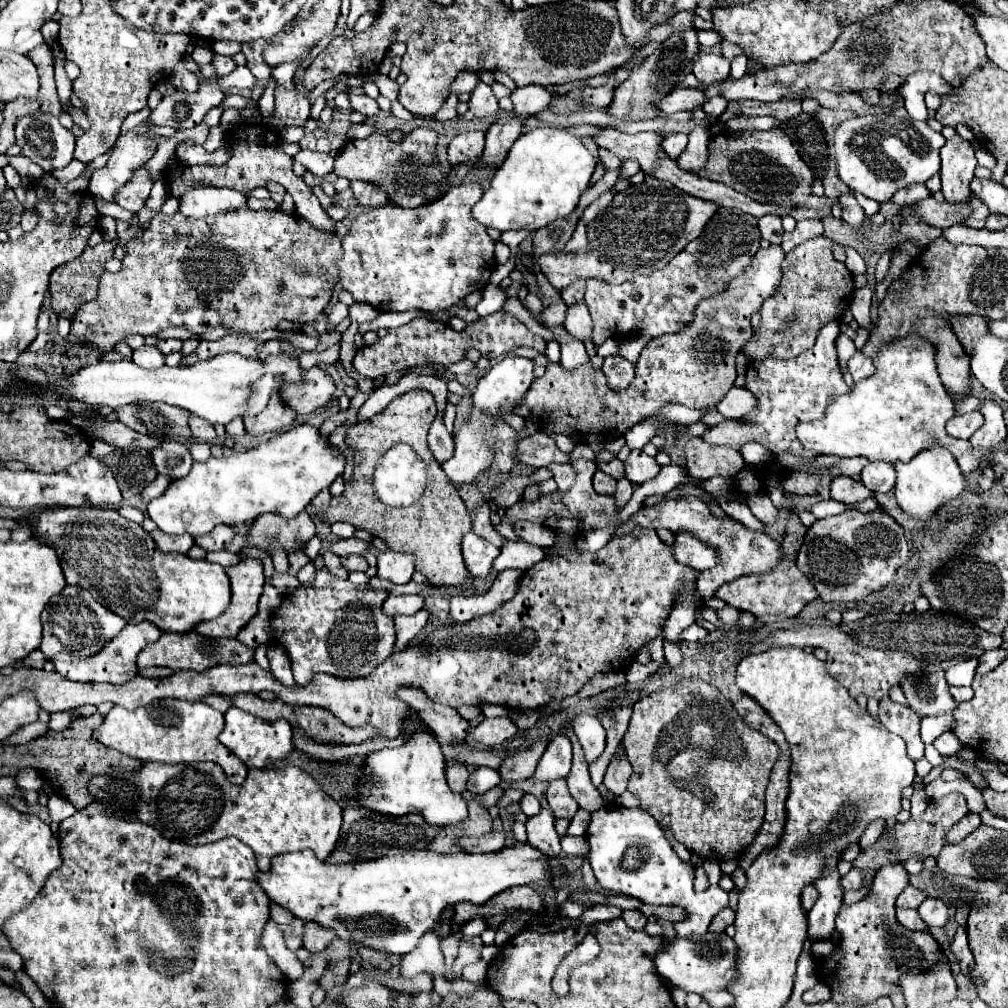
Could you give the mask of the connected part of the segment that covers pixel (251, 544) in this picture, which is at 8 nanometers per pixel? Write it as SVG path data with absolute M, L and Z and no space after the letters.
M301 512L299 518L285 520L277 514L259 516L249 530L245 548L259 548L269 554L269 540L275 538L285 552L301 552L305 542L315 536L315 524L307 512Z

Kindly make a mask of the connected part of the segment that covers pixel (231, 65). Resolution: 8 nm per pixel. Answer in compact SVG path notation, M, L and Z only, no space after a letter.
M215 56L213 58L213 62L211 62L215 68L217 68L217 72L223 76L223 74L231 74L235 68L237 68L237 64L233 62L233 58L231 56Z

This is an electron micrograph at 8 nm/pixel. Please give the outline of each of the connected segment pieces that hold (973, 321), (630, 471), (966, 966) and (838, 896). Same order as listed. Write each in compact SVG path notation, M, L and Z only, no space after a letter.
M951 316L951 328L957 334L959 342L963 344L965 352L971 354L975 338L985 336L987 330L987 320L983 316Z
M631 450L631 454L625 460L625 476L633 484L643 484L647 480L653 480L659 474L661 466L655 462L655 458L643 454L643 450Z
M957 928L955 940L949 944L949 948L951 948L951 952L957 958L961 972L969 978L971 970L975 968L975 960L973 960L973 954L971 954L969 946L967 946L967 932L965 932L965 928Z
M829 860L829 874L815 882L819 890L819 898L809 912L809 938L811 940L827 940L835 932L835 916L841 908L843 888L839 884L837 860Z

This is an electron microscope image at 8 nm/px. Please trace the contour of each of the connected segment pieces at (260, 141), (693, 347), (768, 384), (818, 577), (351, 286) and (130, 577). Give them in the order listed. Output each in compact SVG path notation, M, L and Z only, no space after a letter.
M245 126L245 136L243 132L239 132L239 136L235 138L237 142L233 142L233 156L231 156L231 162L225 164L225 166L183 166L179 168L179 172L175 172L173 176L169 174L167 180L169 180L169 190L175 198L181 198L181 194L189 188L195 188L195 186L213 186L213 188L233 188L233 190L239 190L239 192L251 192L253 188L259 188L259 186L267 186L267 182L277 182L281 184L295 200L295 206L297 206L297 214L311 222L311 226L319 228L319 230L325 230L325 232L335 232L335 220L331 220L327 216L327 212L321 208L317 196L313 194L311 186L307 186L303 182L303 178L297 178L293 174L293 160L291 156L287 154L279 154L275 150L275 142L279 140L273 132L267 132L265 128L261 126Z
M775 244L765 250L761 248L753 256L747 270L741 276L733 278L729 282L729 288L723 294L719 294L715 298L707 298L697 306L695 320L687 328L683 328L677 334L667 334L667 336L649 340L649 344L639 354L639 360L635 364L635 380L627 390L621 390L621 392L611 390L605 380L605 374L601 370L595 370L591 364L581 366L577 370L565 370L561 364L549 364L547 372L541 378L533 380L523 402L519 402L519 406L515 406L515 414L523 416L523 418L527 418L527 416L543 418L543 412L545 412L553 418L555 434L565 434L565 436L573 438L577 444L593 444L593 442L605 444L609 440L623 436L635 424L641 424L643 420L655 416L669 402L683 404L687 408L705 408L705 406L719 404L721 398L735 384L735 376L737 376L735 358L753 334L753 328L749 324L751 314L757 312L761 308L761 304L765 302L765 298L773 296L779 286L783 256L785 256L783 250Z
M829 322L819 330L815 346L809 348L807 352L799 354L797 358L791 358L791 360L767 358L761 362L751 362L747 366L745 388L757 396L757 408L739 420L727 420L723 424L713 426L709 432L703 434L703 440L707 440L707 444L715 444L715 446L731 446L735 450L741 450L741 446L747 442L763 444L765 448L769 448L773 458L765 466L757 466L755 476L761 480L763 488L767 486L767 478L773 476L777 480L779 488L783 490L783 478L791 470L787 470L787 466L783 466L783 462L779 460L779 454L791 452L805 462L815 460L813 454L807 454L801 448L801 442L795 436L795 426L801 422L821 420L829 402L835 402L837 396L851 392L851 386L845 384L843 372L837 362L837 352L835 352L837 336L839 336L839 322Z
M845 510L837 516L817 520L807 530L805 542L801 544L797 554L797 568L811 580L823 602L857 602L863 600L867 594L889 584L895 578L895 570L903 562L907 562L907 558L909 558L909 546L905 540L905 532L893 516L889 516L885 510L873 510L873 512Z
M479 182L461 184L451 188L441 200L429 206L407 210L401 206L379 206L371 212L359 214L353 220L347 236L343 238L343 258L339 260L339 284L351 292L355 302L365 302L379 312L405 312L405 310L445 310L467 294L483 290L491 272L495 270L493 246L483 224L479 224L471 208L479 202L483 190Z
M55 508L55 510L41 510L41 512L29 512L27 516L19 518L19 526L33 524L33 532L37 538L41 538L45 544L55 548L59 556L59 564L63 568L67 584L79 586L83 590L89 590L91 596L109 608L111 612L119 614L127 622L143 622L149 620L157 624L163 632L189 632L199 622L217 618L227 606L231 598L231 586L229 578L225 574L225 568L219 564L211 564L207 560L193 560L187 554L177 552L161 552L149 532L141 528L141 524L135 524L117 510L109 508Z

